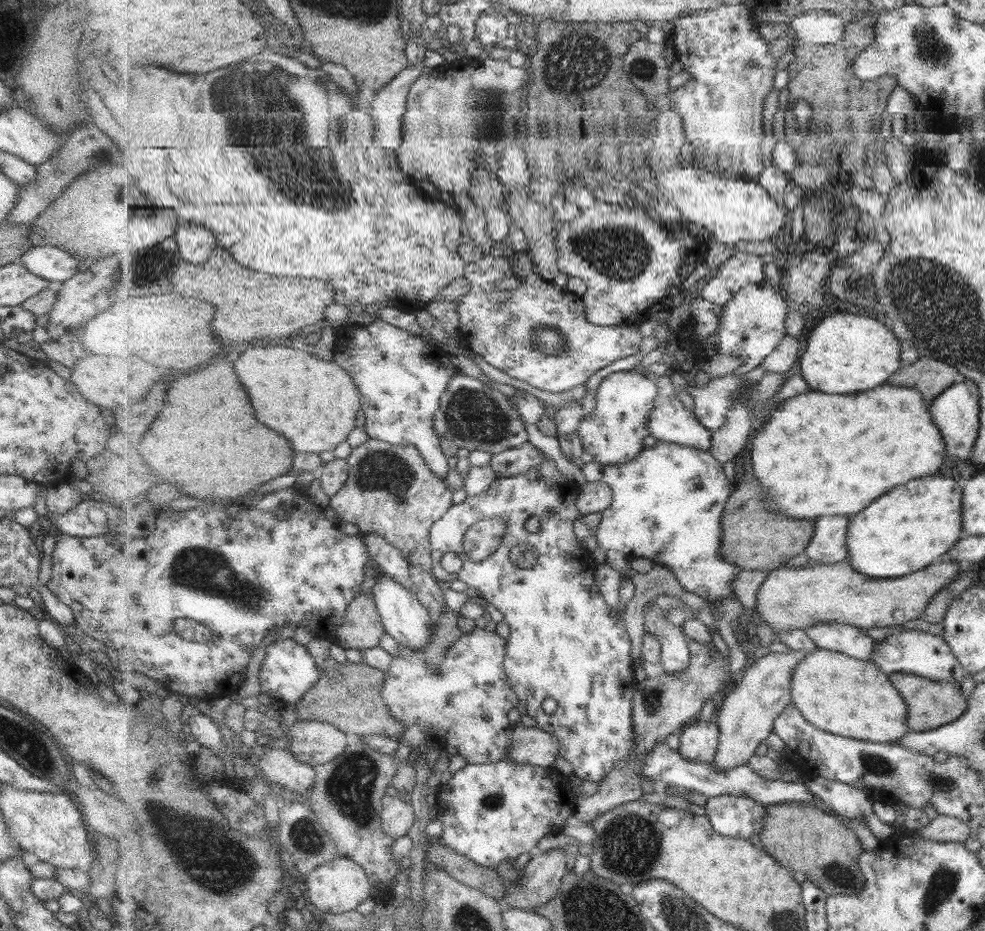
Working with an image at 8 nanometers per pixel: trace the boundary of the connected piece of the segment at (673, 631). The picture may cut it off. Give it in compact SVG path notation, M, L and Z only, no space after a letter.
M649 607L645 619L646 632L652 632L662 644L661 668L671 676L687 670L691 662L688 636L677 625L668 621L666 614L659 608Z

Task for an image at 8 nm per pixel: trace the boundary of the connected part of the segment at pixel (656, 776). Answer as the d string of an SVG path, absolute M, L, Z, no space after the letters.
M663 741L657 743L644 758L640 775L643 781L657 780L662 783L662 786L669 784L681 786L683 790L700 792L707 797L747 795L767 807L786 802L808 802L811 805L815 802L814 794L802 780L796 783L785 782L782 779L769 780L757 774L748 764L736 766L731 770L718 770L712 762L693 762L685 758L679 751L669 748Z

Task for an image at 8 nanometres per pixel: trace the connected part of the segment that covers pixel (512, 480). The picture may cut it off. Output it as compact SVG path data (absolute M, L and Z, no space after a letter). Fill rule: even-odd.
M545 456L543 465L535 467L533 471L517 477L496 477L485 492L473 497L466 497L463 502L453 505L452 508L445 513L445 516L440 518L432 528L430 536L432 540L433 557L431 573L444 585L450 583L453 579L463 581L467 586L477 589L479 596L493 604L503 614L503 618L509 624L510 632L512 633L512 635L507 638L508 644L504 660L504 669L507 672L507 677L509 677L509 683L512 686L512 689L519 697L520 704L526 706L526 714L537 719L537 727L550 732L553 736L558 738L558 741L560 742L559 756L572 765L573 774L581 780L589 780L599 784L599 782L603 782L608 777L608 774L613 772L618 766L625 766L632 760L632 758L634 758L634 748L636 748L636 730L634 729L633 718L634 695L637 692L637 686L640 683L636 680L634 672L632 638L629 636L628 630L626 629L625 621L621 619L621 615L614 616L614 612L612 612L611 607L606 600L603 600L603 598L601 598L601 600L595 600L595 598L593 598L595 592L599 594L599 588L597 588L597 584L595 584L595 570L597 570L600 562L606 563L605 560L607 560L607 555L596 557L599 562L593 564L593 558L595 557L593 557L590 550L581 548L582 544L579 544L579 540L577 540L577 536L575 536L573 524L575 524L575 520L577 520L579 516L583 515L576 505L581 485L572 479L567 479L565 476L561 476L561 472L557 470L556 466L557 464L555 464L551 458ZM491 516L502 516L502 518L508 520L510 532L499 550L495 551L491 556L488 556L481 562L472 561L464 549L465 534L471 529L473 524ZM531 516L534 516L539 520L539 528L537 529L537 532L533 534L525 530L525 522L527 522ZM449 551L454 552L463 561L462 567L456 573L447 572L447 570L442 568L439 563L441 556L447 554ZM547 698L553 698L557 702L557 709L554 713L547 714L547 712L543 711L543 702L545 702Z

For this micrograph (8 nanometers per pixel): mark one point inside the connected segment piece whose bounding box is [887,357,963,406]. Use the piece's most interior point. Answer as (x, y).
(929, 377)

